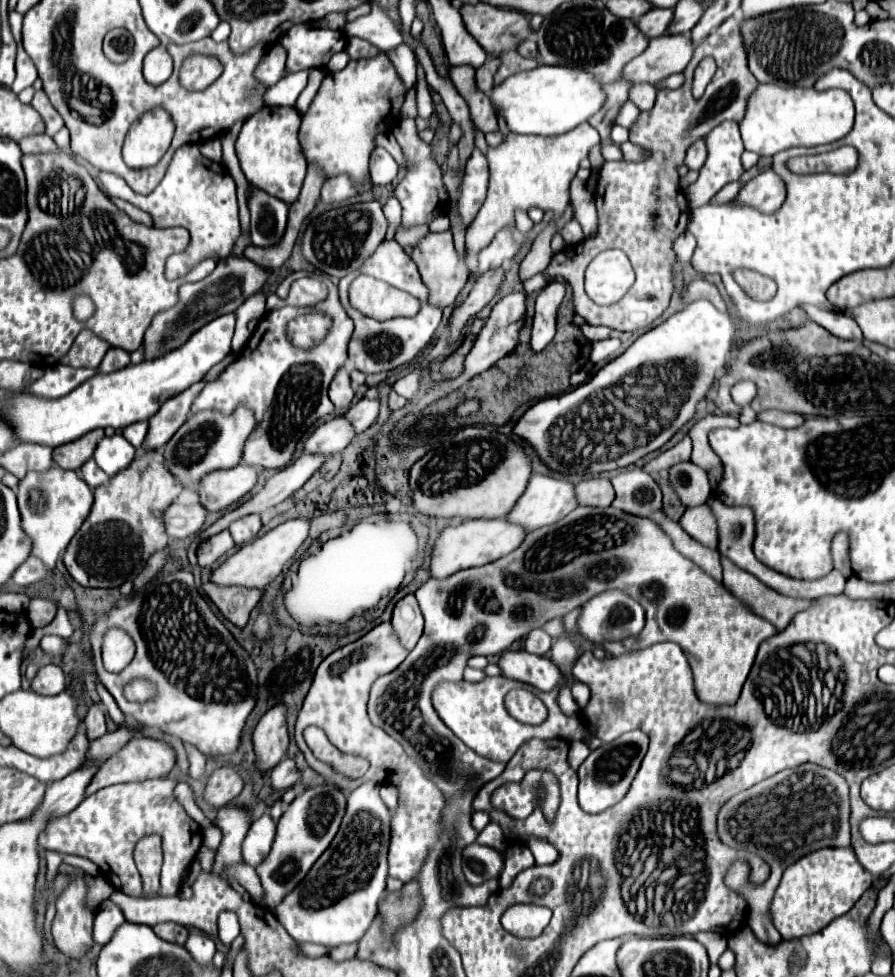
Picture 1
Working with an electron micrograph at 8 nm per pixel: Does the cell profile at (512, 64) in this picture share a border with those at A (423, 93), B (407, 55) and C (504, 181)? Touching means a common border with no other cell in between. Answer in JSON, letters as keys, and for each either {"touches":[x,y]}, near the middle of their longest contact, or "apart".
{"A":"apart","B":"apart","C":"apart"}

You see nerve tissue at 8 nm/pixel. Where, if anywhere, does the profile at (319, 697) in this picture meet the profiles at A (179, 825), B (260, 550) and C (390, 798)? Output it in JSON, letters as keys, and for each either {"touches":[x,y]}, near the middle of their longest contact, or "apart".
{"A":"apart","B":"apart","C":{"touches":[397,793]}}

